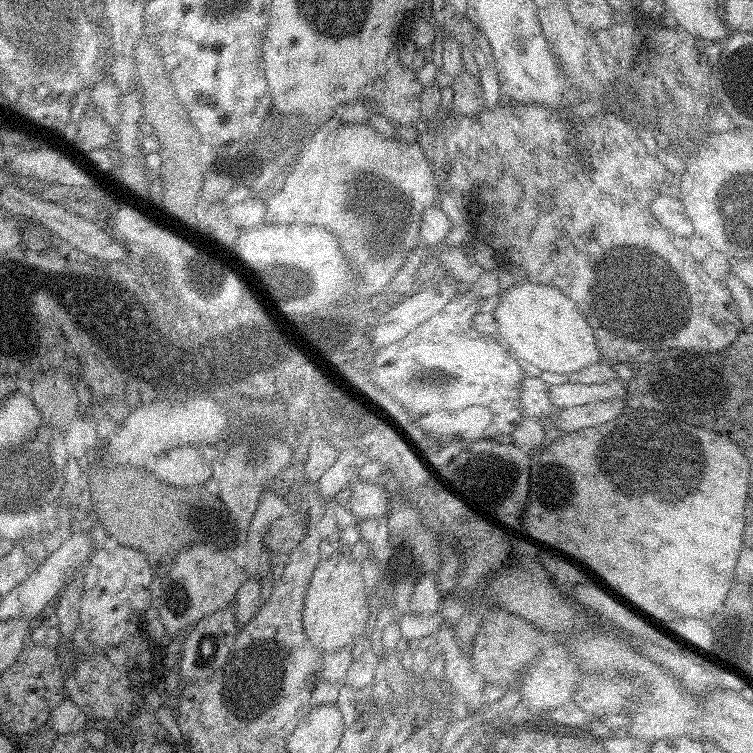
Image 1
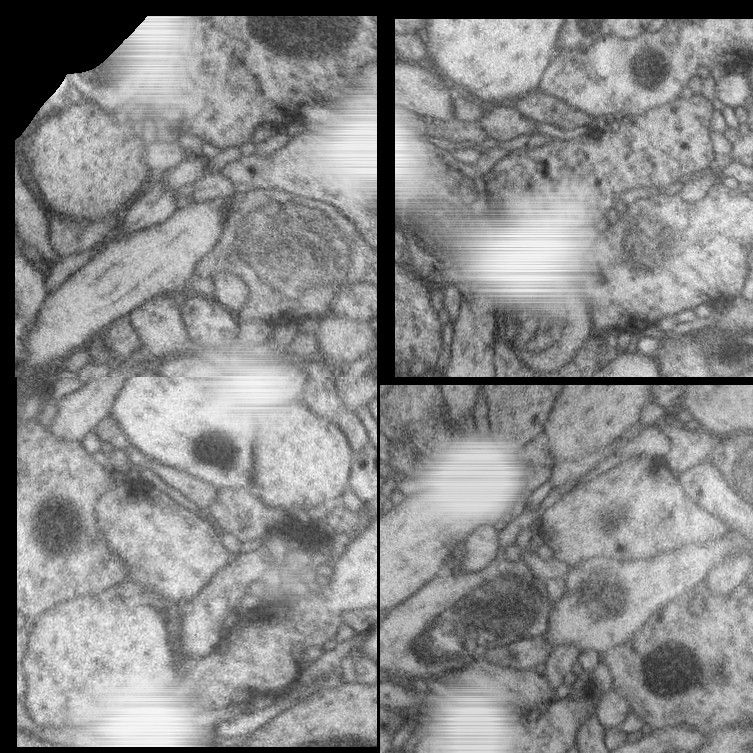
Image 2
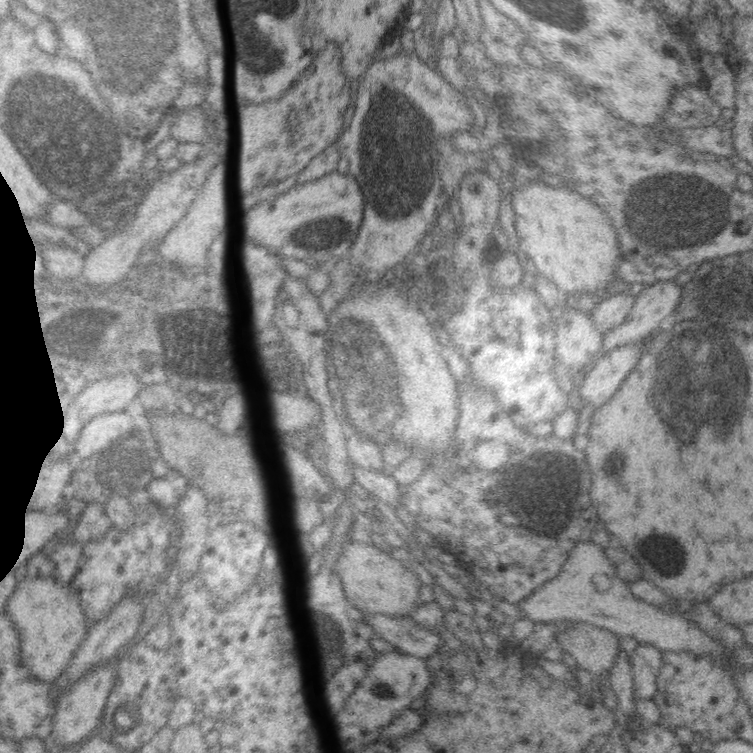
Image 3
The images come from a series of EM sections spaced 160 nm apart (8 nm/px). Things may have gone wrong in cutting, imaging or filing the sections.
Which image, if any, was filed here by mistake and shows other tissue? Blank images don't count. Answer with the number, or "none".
2

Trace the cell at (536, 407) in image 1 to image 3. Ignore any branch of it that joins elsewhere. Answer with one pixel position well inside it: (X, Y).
(576, 342)

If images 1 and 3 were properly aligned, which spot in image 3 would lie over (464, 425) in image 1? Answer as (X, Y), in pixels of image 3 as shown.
(520, 420)

